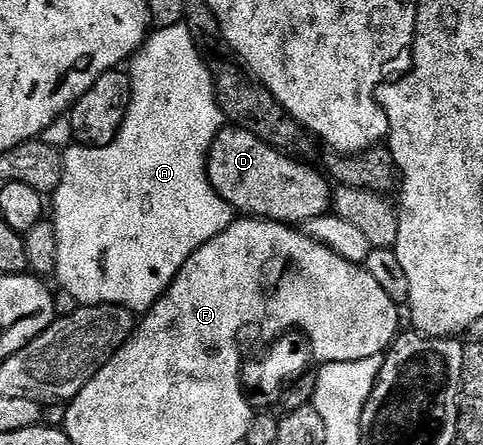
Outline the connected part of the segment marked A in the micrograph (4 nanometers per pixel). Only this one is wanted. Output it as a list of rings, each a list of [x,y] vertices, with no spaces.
[[[182,22],[176,24],[175,26],[157,28],[156,31],[154,31],[152,35],[150,35],[148,39],[146,39],[145,43],[141,45],[135,57],[135,63],[137,63],[137,76],[135,75],[135,77],[132,79],[133,102],[127,110],[125,121],[123,122],[123,126],[119,130],[119,134],[116,136],[116,138],[113,139],[110,144],[108,144],[107,146],[103,146],[102,148],[87,148],[84,144],[74,143],[72,145],[73,148],[69,148],[67,150],[64,149],[61,158],[61,165],[63,166],[61,184],[59,187],[57,187],[57,191],[52,193],[51,196],[51,200],[53,200],[53,216],[51,215],[51,223],[53,229],[55,230],[55,234],[57,235],[57,270],[55,273],[55,280],[58,280],[58,282],[61,283],[61,287],[59,287],[60,291],[67,295],[70,295],[71,298],[73,298],[78,305],[96,306],[98,304],[112,304],[118,308],[127,308],[130,310],[138,310],[137,308],[141,308],[140,310],[148,310],[152,308],[153,305],[156,304],[157,301],[165,295],[166,290],[173,285],[173,279],[178,276],[178,274],[181,272],[181,267],[187,263],[191,256],[195,254],[197,250],[202,248],[204,244],[211,242],[211,240],[218,236],[219,233],[221,233],[223,230],[227,230],[233,225],[235,219],[235,210],[211,186],[211,182],[209,181],[209,170],[207,167],[209,150],[213,147],[214,138],[217,137],[218,132],[220,132],[223,127],[223,113],[220,106],[217,105],[215,77],[211,71],[210,65],[208,63],[205,65],[205,60],[203,57],[201,57],[201,52],[199,49],[197,49],[197,44],[195,41],[193,41],[193,36],[191,33],[189,33],[189,28],[187,24],[188,23]]]

